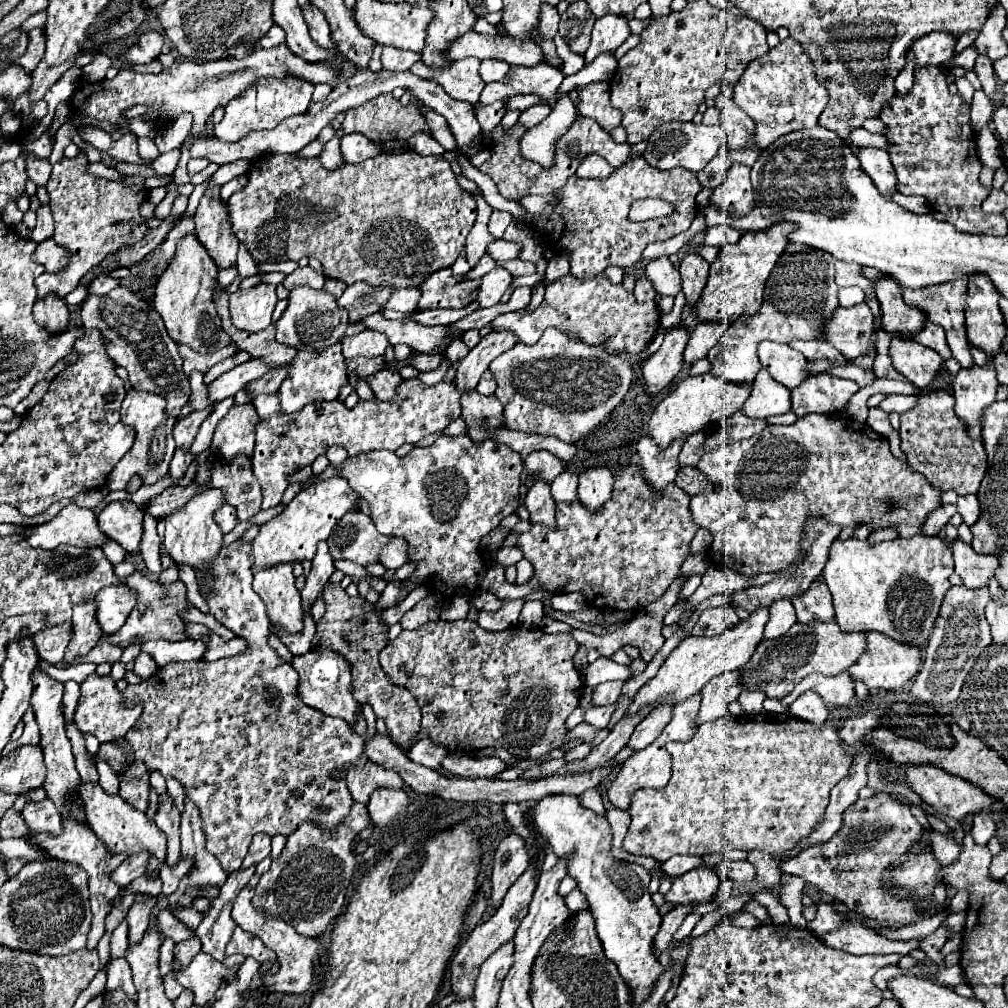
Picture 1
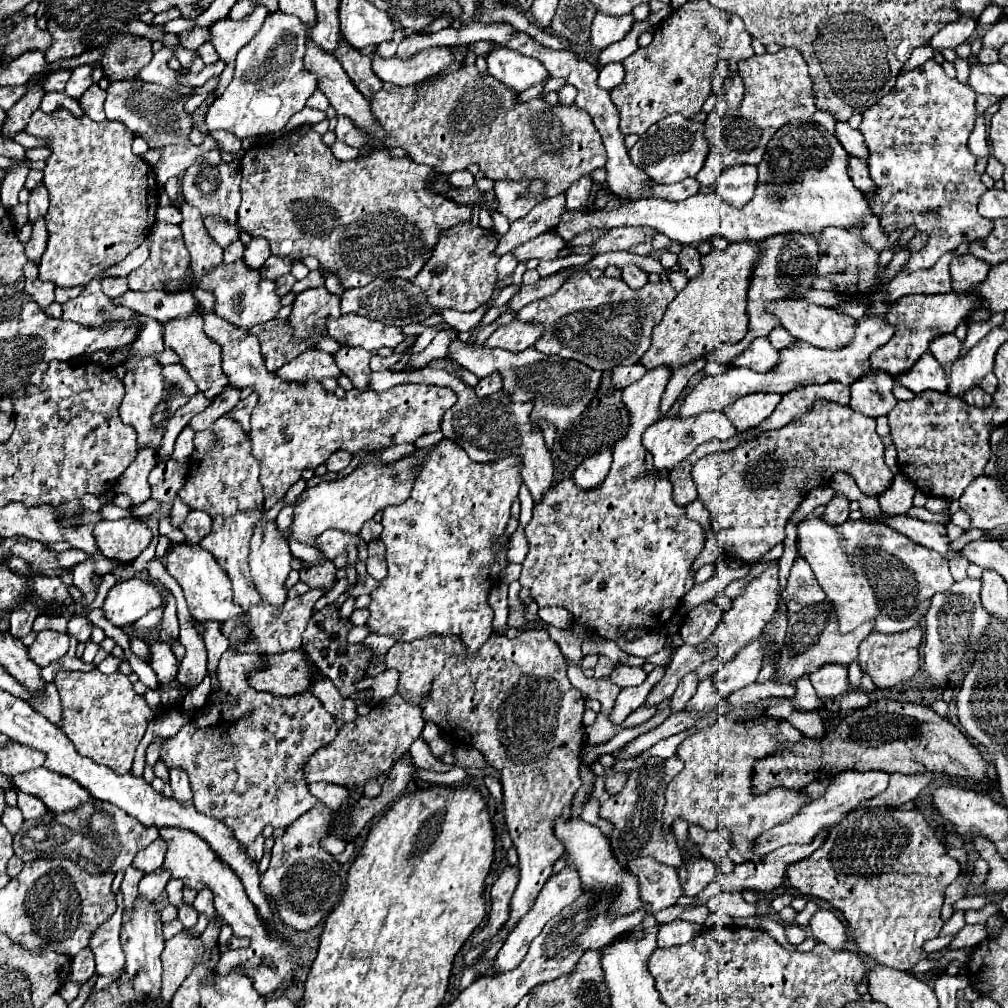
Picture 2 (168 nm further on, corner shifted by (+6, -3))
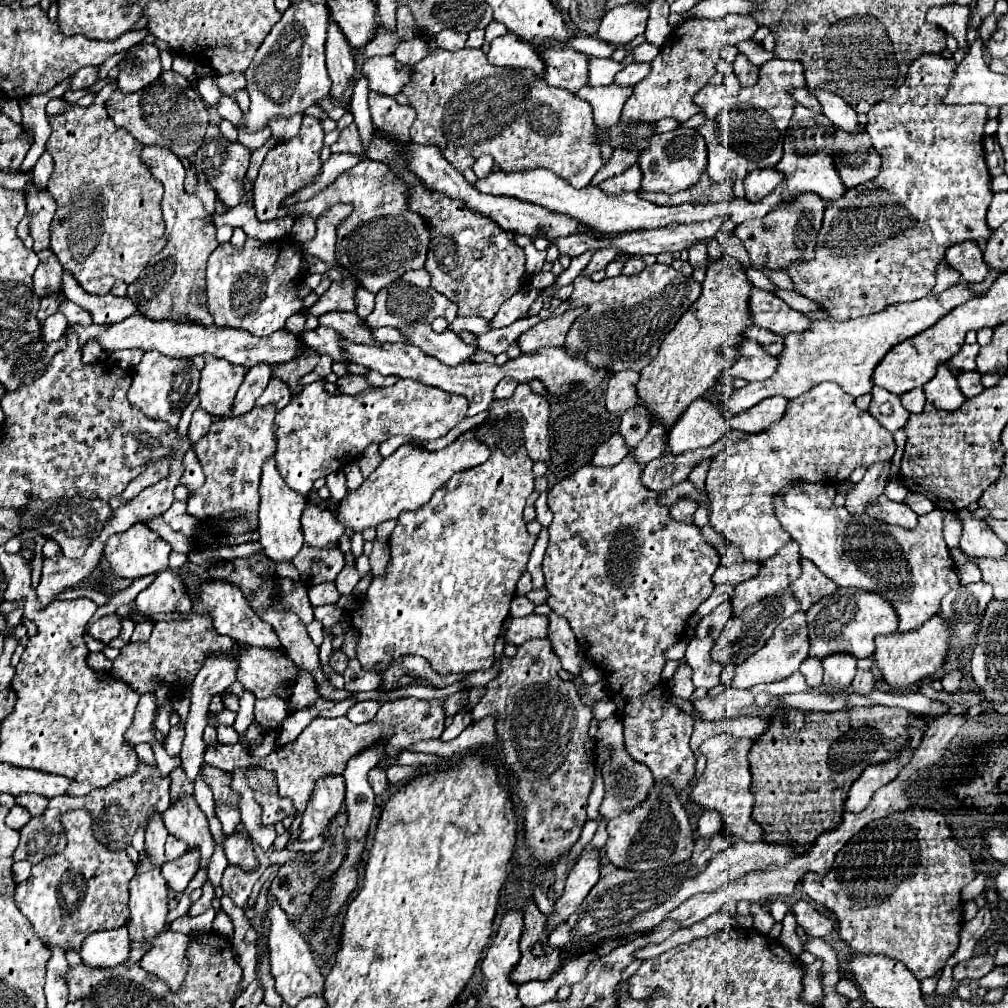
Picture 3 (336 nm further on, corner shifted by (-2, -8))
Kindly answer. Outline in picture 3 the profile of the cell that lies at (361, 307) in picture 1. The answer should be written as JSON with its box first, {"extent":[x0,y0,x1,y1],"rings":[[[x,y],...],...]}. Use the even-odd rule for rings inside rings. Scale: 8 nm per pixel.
{"extent":[366,270,457,328],"rings":[[[416,270],[416,272],[408,272],[402,278],[398,278],[396,282],[388,284],[386,288],[382,288],[376,294],[376,306],[372,310],[372,314],[366,318],[366,324],[370,328],[380,328],[380,326],[392,326],[392,328],[406,328],[412,324],[432,324],[434,318],[444,318],[451,323],[457,317],[457,306],[454,302],[450,302],[448,298],[444,298],[440,292],[430,288],[430,278],[426,270]]]}

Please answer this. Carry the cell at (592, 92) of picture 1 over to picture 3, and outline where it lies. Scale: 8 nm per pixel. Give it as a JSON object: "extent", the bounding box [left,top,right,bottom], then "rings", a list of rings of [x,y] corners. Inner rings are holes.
{"extent":[636,174,734,206],"rings":[[[702,174],[700,182],[684,192],[676,192],[676,194],[664,194],[664,192],[646,192],[642,188],[636,190],[636,194],[644,200],[650,200],[654,204],[662,204],[662,206],[672,206],[672,204],[684,204],[684,202],[696,202],[696,204],[704,204],[704,202],[728,202],[734,198],[732,194],[732,182],[722,182],[722,184],[714,184],[706,174]]]}

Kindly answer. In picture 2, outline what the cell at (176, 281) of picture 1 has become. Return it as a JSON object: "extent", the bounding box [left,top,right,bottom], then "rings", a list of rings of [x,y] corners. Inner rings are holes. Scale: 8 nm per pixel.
{"extent":[164,315,228,399],"rings":[[[190,315],[182,321],[174,319],[174,321],[164,323],[164,345],[176,351],[176,355],[180,357],[180,363],[186,367],[186,371],[190,373],[190,377],[198,385],[198,391],[208,395],[208,399],[214,399],[216,395],[220,395],[226,389],[228,377],[222,371],[220,345],[216,345],[212,339],[206,337],[206,333],[202,329],[202,317],[200,315]]]}

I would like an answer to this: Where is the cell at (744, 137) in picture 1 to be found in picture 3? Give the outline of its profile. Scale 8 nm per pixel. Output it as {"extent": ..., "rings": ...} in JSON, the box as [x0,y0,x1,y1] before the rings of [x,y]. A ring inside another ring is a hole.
{"extent":[734,56,758,86],"rings":[[[738,56],[736,62],[734,62],[734,70],[736,70],[736,76],[740,80],[740,86],[752,86],[754,80],[756,80],[756,72],[758,72],[758,66],[750,64],[746,60],[746,56]]]}

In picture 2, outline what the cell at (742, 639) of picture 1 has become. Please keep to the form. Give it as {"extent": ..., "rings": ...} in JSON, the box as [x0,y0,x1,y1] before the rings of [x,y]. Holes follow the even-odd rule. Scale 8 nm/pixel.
{"extent":[696,563,780,679],"rings":[[[772,563],[764,573],[760,573],[758,577],[754,577],[744,589],[742,593],[732,601],[732,607],[730,611],[724,613],[720,625],[716,627],[714,635],[704,641],[702,645],[698,645],[698,649],[708,649],[708,645],[716,643],[720,647],[720,653],[716,659],[712,661],[706,661],[704,665],[700,665],[696,669],[698,673],[698,679],[704,679],[708,675],[714,675],[716,669],[720,669],[720,665],[724,665],[726,661],[730,661],[744,645],[752,643],[764,629],[764,625],[772,619],[772,613],[776,613],[778,609],[778,593],[780,593],[780,585],[778,585],[778,563]]]}

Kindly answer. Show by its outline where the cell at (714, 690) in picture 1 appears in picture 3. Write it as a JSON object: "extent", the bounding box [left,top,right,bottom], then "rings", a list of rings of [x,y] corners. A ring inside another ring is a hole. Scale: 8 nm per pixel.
{"extent":[732,612,808,690],"rings":[[[796,612],[790,618],[784,618],[776,630],[772,632],[772,636],[766,640],[766,644],[752,656],[748,656],[742,664],[736,666],[736,676],[732,686],[734,688],[742,688],[742,690],[750,690],[756,684],[764,684],[764,682],[778,682],[782,678],[788,678],[792,672],[798,670],[798,666],[806,660],[808,656],[808,628],[806,628],[806,614],[804,612]]]}

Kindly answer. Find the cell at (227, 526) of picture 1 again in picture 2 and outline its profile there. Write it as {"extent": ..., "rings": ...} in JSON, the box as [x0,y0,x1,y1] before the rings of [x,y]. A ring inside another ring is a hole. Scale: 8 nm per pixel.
{"extent":[180,511,212,543],"rings":[[[190,511],[184,519],[184,525],[180,525],[182,533],[186,535],[188,543],[200,543],[212,529],[212,519],[204,511]]]}

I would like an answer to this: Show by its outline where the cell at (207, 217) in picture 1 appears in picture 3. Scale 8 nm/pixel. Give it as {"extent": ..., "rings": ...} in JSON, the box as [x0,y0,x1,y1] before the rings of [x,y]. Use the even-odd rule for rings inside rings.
{"extent":[194,124,250,208],"rings":[[[210,124],[206,128],[206,136],[202,140],[202,146],[200,150],[196,152],[196,158],[194,158],[194,168],[196,168],[196,176],[198,176],[198,182],[206,182],[210,184],[216,194],[218,194],[218,200],[226,206],[226,208],[234,208],[242,202],[244,198],[244,176],[246,176],[246,170],[248,170],[248,162],[250,162],[250,150],[244,148],[242,144],[232,144],[228,142],[216,124]]]}

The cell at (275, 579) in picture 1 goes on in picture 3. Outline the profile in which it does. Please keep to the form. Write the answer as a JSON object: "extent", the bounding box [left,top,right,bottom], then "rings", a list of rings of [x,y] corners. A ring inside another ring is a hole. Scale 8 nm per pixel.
{"extent":[258,458,306,562],"rings":[[[270,458],[264,464],[262,470],[262,482],[260,482],[260,524],[258,524],[258,534],[260,534],[260,544],[264,554],[276,562],[292,562],[294,556],[300,552],[304,540],[302,540],[302,526],[300,526],[300,510],[304,510],[306,498],[296,494],[294,490],[288,490],[288,486],[284,486],[284,480],[280,478],[278,470],[276,470],[276,462],[274,458]]]}

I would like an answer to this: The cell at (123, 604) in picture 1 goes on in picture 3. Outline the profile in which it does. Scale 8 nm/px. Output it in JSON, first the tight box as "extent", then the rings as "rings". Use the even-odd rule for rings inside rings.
{"extent":[136,570,192,618],"rings":[[[164,570],[158,578],[136,596],[136,610],[150,618],[160,612],[182,612],[188,614],[192,602],[184,590],[182,578],[174,570]]]}

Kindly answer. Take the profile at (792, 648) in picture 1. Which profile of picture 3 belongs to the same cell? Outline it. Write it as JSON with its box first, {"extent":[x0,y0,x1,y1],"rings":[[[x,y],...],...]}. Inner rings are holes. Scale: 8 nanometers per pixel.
{"extent":[808,588,896,658],"rings":[[[838,588],[834,596],[822,598],[808,612],[808,640],[812,658],[826,658],[830,654],[850,654],[854,658],[870,658],[874,654],[874,638],[896,632],[896,612],[884,598],[874,594],[860,594],[858,590]]]}

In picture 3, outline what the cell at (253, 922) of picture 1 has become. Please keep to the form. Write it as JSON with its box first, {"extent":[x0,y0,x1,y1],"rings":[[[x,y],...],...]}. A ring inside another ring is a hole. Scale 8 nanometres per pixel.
{"extent":[162,796,214,870],"rings":[[[182,796],[182,798],[174,800],[170,810],[164,812],[162,820],[164,820],[164,824],[166,824],[166,828],[168,828],[168,832],[172,836],[176,836],[178,840],[184,840],[188,844],[188,850],[198,850],[198,854],[200,854],[198,870],[208,870],[210,858],[214,854],[214,838],[212,838],[212,834],[208,830],[208,820],[206,820],[204,812],[198,808],[196,800],[192,796]]]}

